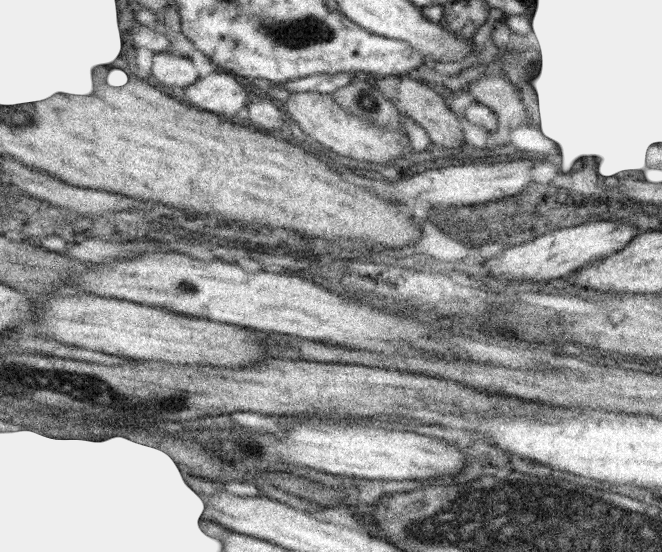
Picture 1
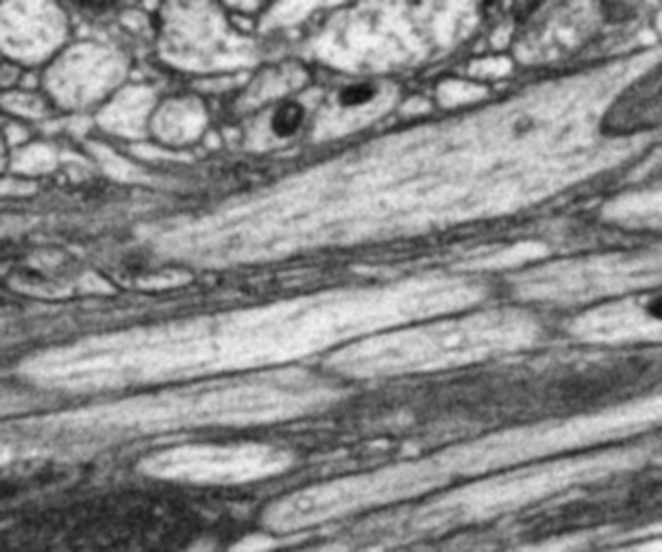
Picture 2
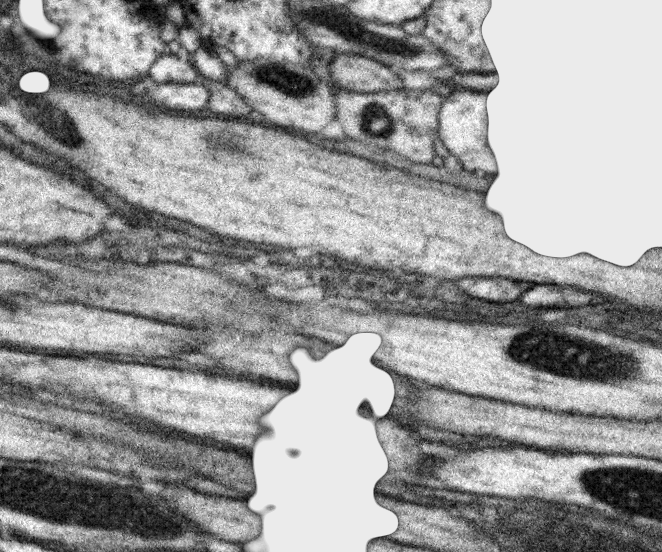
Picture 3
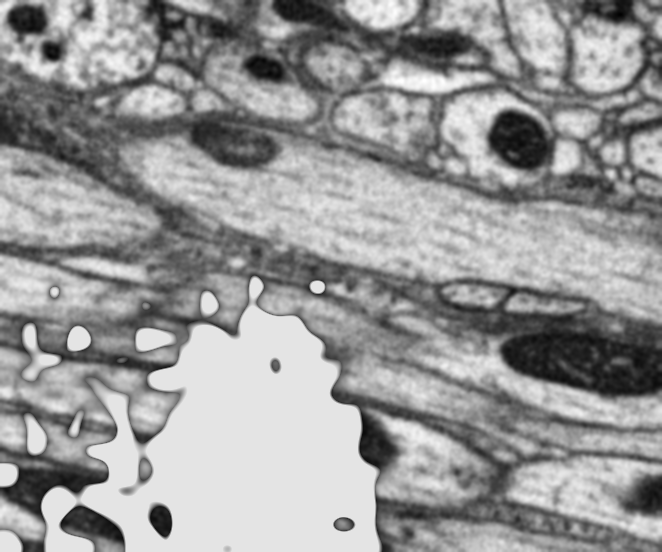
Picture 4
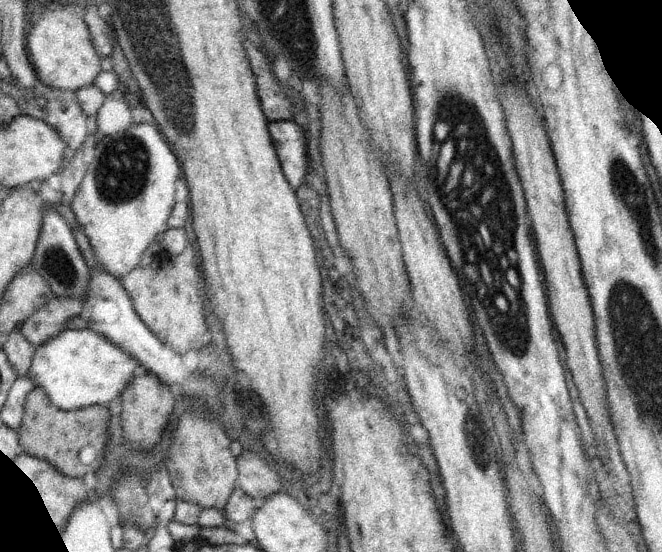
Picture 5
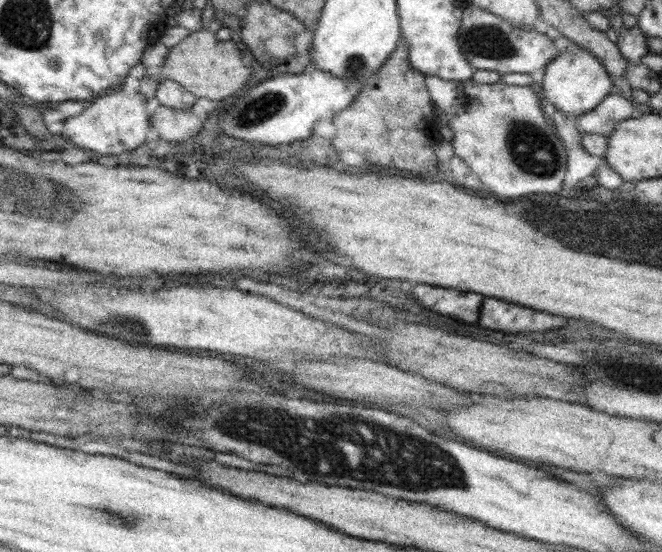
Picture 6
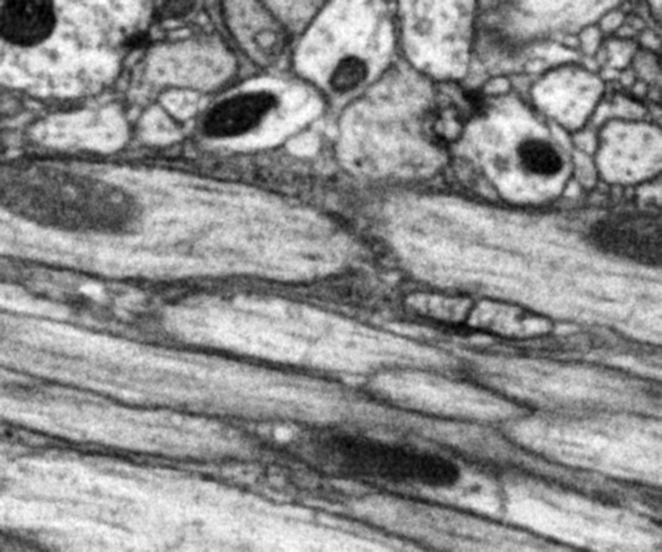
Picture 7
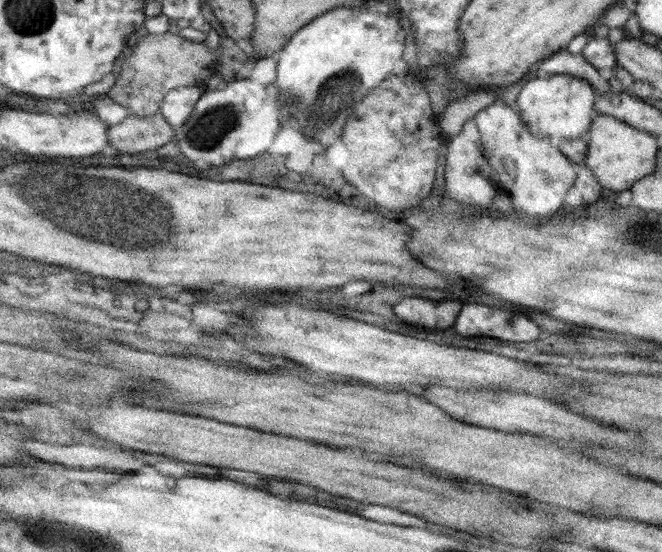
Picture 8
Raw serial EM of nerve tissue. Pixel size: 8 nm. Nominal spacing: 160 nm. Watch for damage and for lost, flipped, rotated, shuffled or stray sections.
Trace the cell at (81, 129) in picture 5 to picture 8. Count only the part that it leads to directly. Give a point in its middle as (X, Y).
(632, 111)

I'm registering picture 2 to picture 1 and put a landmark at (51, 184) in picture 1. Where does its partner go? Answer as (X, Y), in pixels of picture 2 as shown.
(610, 184)

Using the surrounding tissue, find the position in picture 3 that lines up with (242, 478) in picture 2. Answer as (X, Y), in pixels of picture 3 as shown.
(419, 478)

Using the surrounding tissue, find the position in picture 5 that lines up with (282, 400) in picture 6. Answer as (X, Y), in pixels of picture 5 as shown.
(463, 259)

